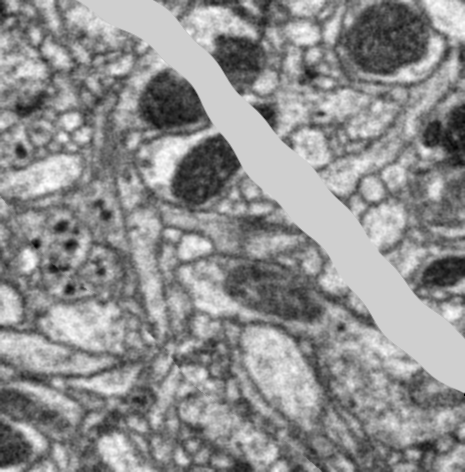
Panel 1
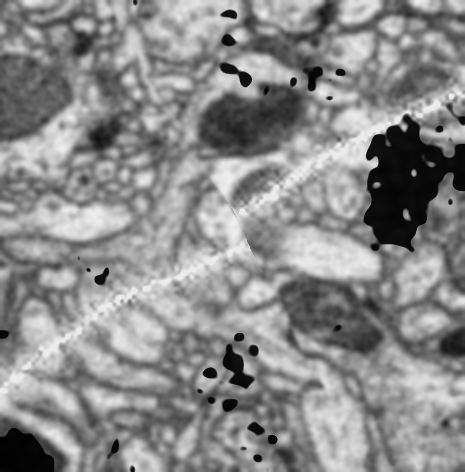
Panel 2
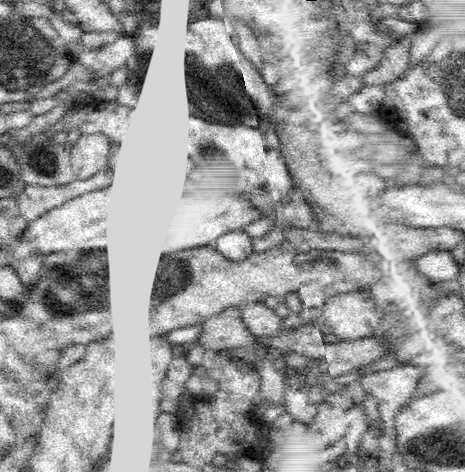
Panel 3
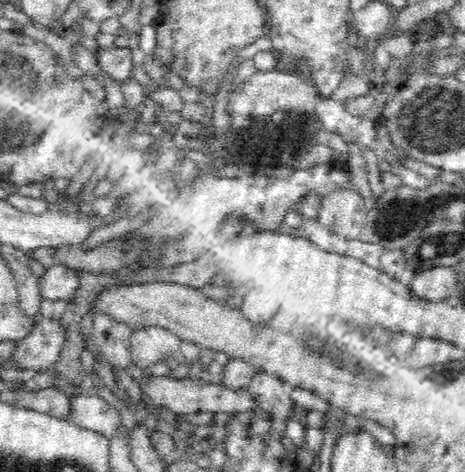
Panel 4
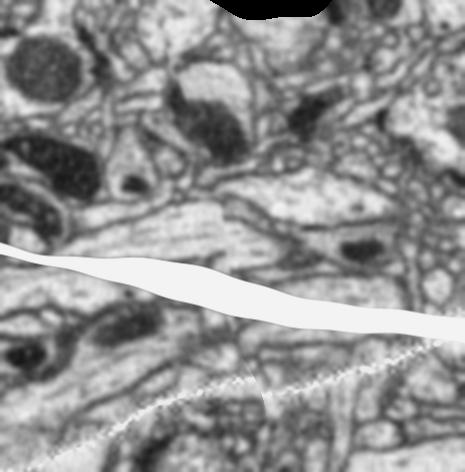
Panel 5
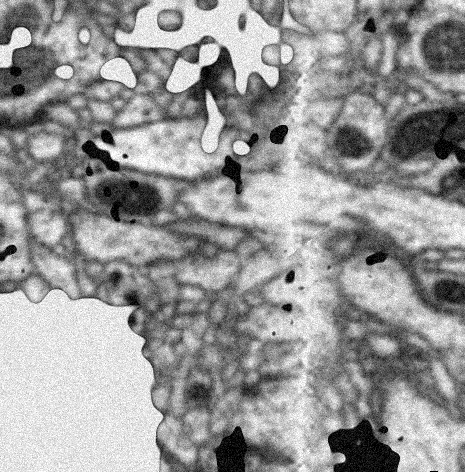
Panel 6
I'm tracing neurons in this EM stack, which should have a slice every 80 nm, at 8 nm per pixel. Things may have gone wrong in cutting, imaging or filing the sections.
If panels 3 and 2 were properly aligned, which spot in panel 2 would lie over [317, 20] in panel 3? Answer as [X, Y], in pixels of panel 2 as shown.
[156, 15]

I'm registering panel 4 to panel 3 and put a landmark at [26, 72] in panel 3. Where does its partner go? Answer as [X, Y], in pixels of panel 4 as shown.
[421, 133]

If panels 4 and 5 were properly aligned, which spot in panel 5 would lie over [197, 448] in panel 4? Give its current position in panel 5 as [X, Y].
[255, 438]

